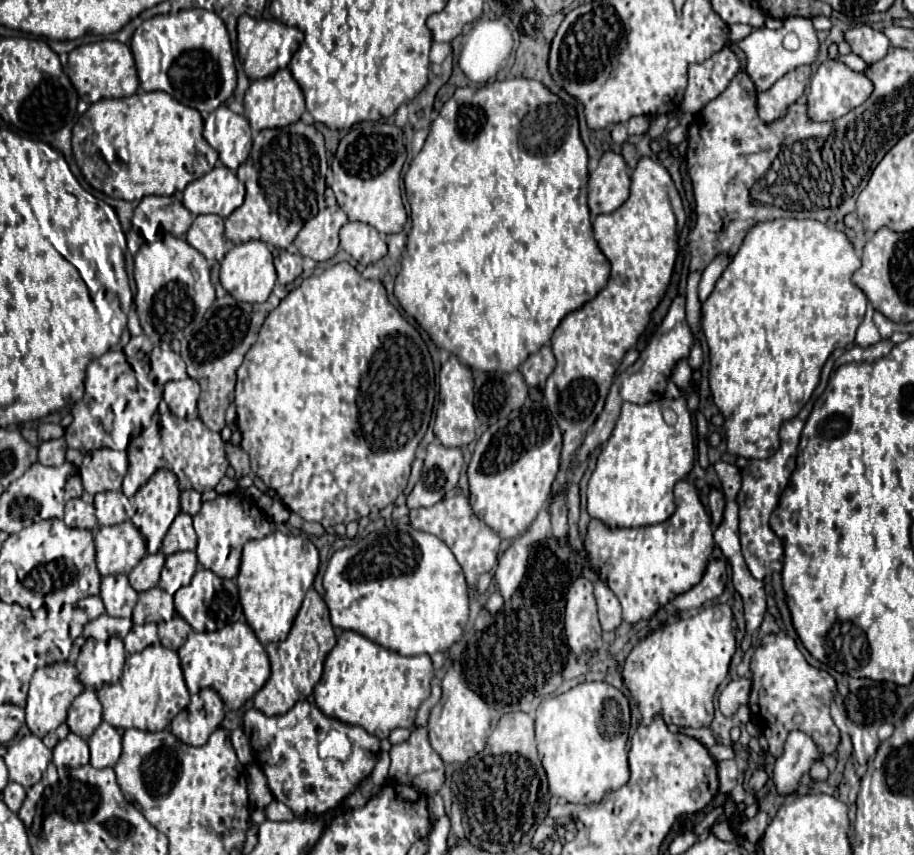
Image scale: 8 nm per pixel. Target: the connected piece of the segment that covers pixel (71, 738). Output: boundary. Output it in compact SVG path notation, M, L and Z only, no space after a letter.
M68 733L68 737L54 747L54 765L56 767L74 769L74 767L86 765L88 759L90 759L88 743L74 733Z

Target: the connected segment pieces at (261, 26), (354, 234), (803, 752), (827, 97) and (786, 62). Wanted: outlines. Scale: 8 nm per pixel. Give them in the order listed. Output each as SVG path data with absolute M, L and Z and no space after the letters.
M242 15L238 19L238 59L244 67L244 73L254 81L268 75L274 75L274 71L286 67L294 55L294 51L300 47L304 35L296 27L288 27L276 19L254 19L250 15Z
M348 221L340 231L340 245L348 251L360 265L376 263L386 255L386 241L368 223Z
M792 731L786 739L784 755L776 759L772 781L776 785L776 791L780 795L794 795L800 787L800 779L804 773L808 773L810 765L818 759L818 749L814 741L802 733Z
M826 59L820 63L816 73L810 79L810 93L808 93L808 117L812 121L834 121L846 115L850 109L862 105L872 93L872 83L866 79L864 73L856 73L848 69L842 61Z
M790 17L782 23L780 29L768 29L758 27L750 35L746 35L742 41L738 41L738 47L746 53L746 73L752 77L758 91L766 91L772 83L776 83L784 73L800 67L810 65L818 57L818 35L810 19L804 17Z

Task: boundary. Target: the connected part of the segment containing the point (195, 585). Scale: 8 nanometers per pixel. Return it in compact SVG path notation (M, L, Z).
M202 569L194 575L192 583L178 589L174 595L176 611L182 619L198 617L200 623L190 623L194 631L206 631L206 607L204 607L204 585L202 585Z

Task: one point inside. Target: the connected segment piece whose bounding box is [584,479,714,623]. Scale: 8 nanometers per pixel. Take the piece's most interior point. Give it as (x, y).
(645, 568)

